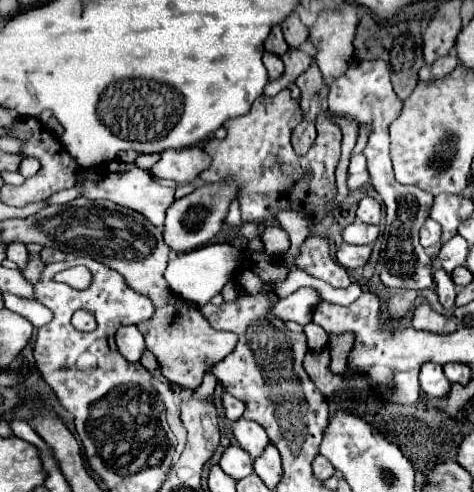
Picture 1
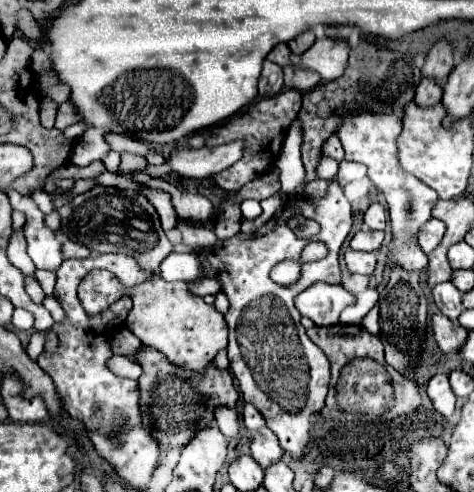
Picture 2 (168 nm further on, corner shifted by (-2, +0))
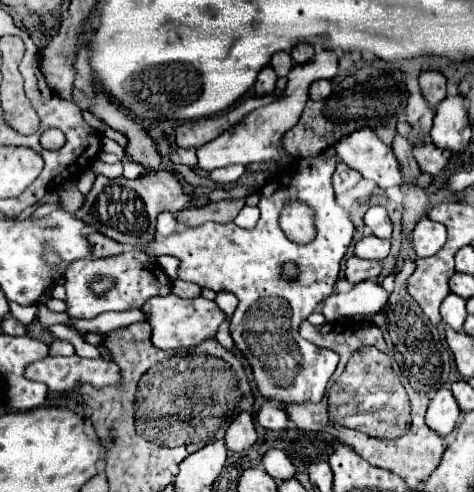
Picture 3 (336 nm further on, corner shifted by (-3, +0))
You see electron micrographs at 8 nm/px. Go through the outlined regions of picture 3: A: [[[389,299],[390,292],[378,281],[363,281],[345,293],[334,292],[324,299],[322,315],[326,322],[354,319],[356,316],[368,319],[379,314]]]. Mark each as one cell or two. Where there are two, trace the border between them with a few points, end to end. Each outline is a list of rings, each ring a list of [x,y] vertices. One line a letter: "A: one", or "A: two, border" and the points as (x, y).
A: one

